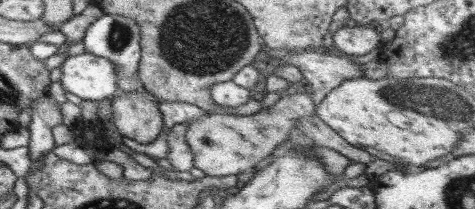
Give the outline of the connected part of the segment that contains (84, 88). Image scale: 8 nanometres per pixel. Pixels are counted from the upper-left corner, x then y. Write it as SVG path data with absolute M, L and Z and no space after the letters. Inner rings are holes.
M82 53L66 57L60 67L60 86L80 100L99 101L115 92L115 66L106 59Z

